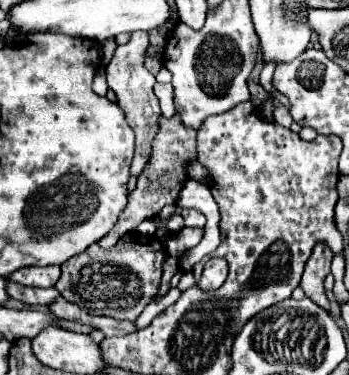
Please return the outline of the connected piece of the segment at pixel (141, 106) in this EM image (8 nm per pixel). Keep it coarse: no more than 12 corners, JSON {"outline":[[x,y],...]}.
{"outline":[[133,32],[107,64],[107,86],[135,132],[131,176],[151,158],[159,100],[143,66],[149,34]]}

